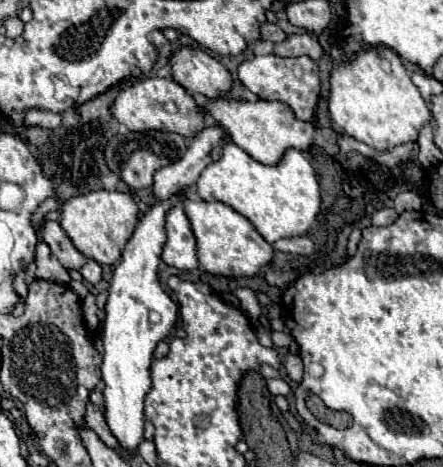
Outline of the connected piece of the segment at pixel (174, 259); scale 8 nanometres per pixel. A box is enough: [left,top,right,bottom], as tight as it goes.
[162,204,198,270]

